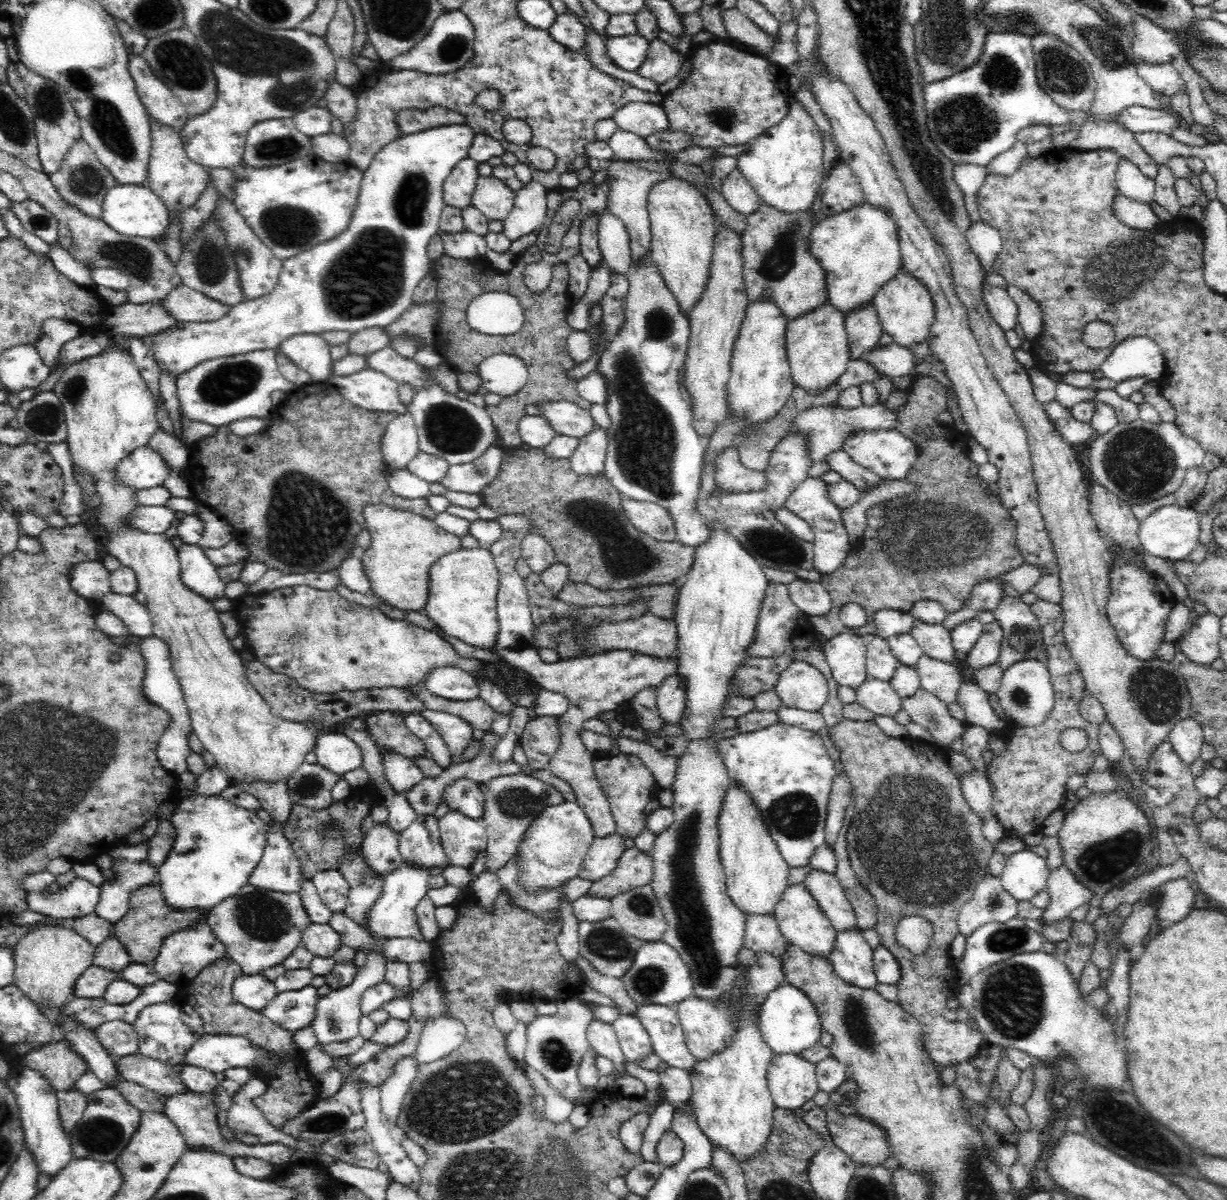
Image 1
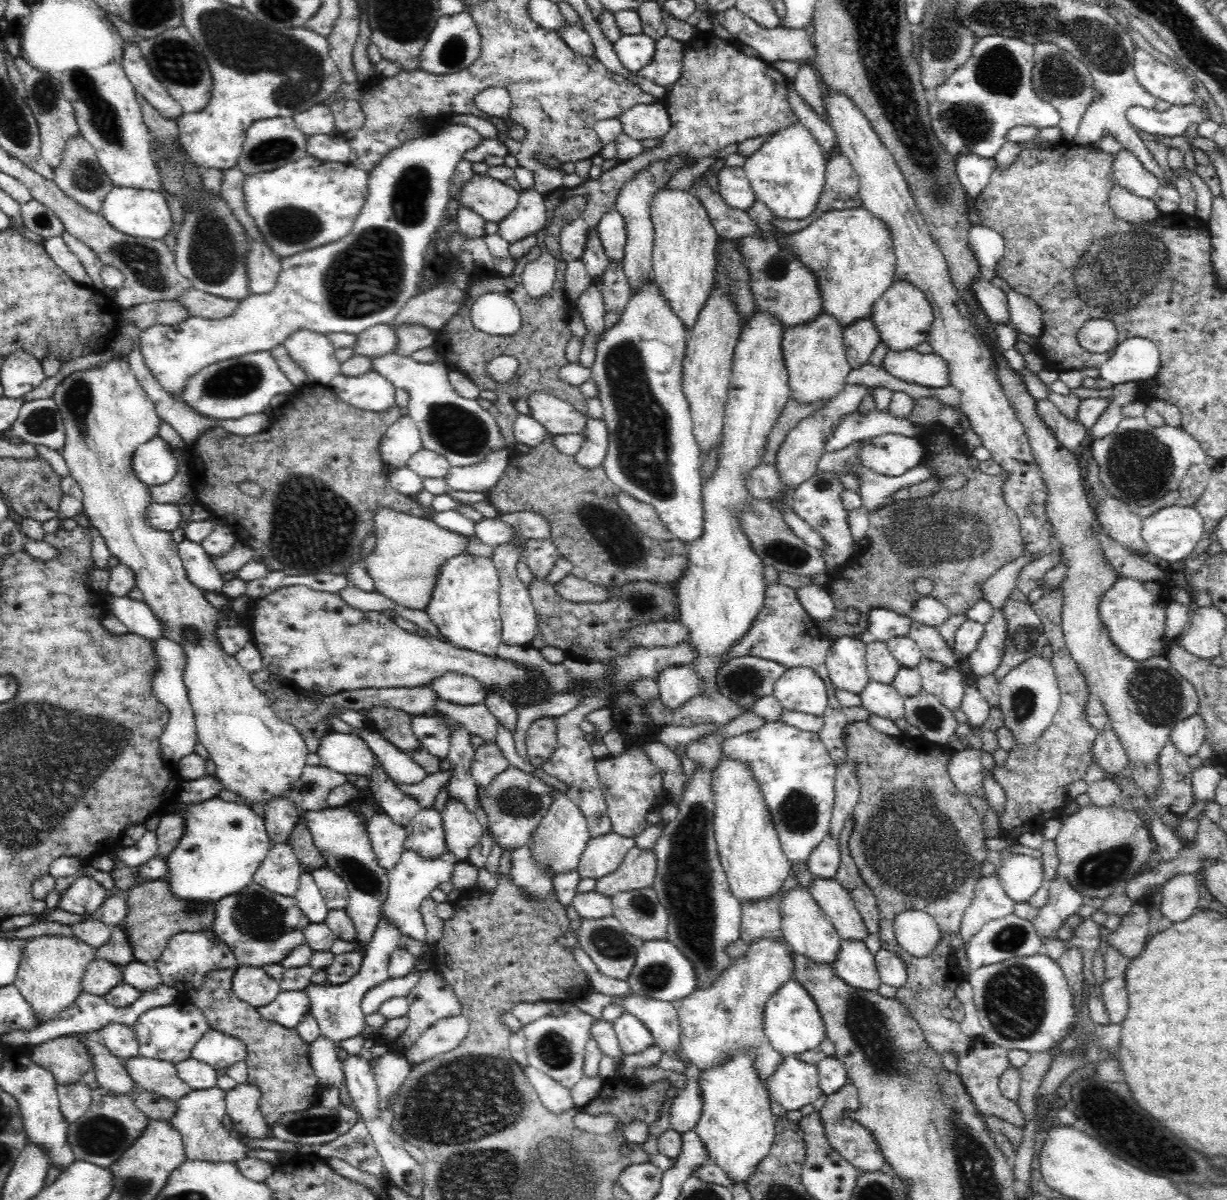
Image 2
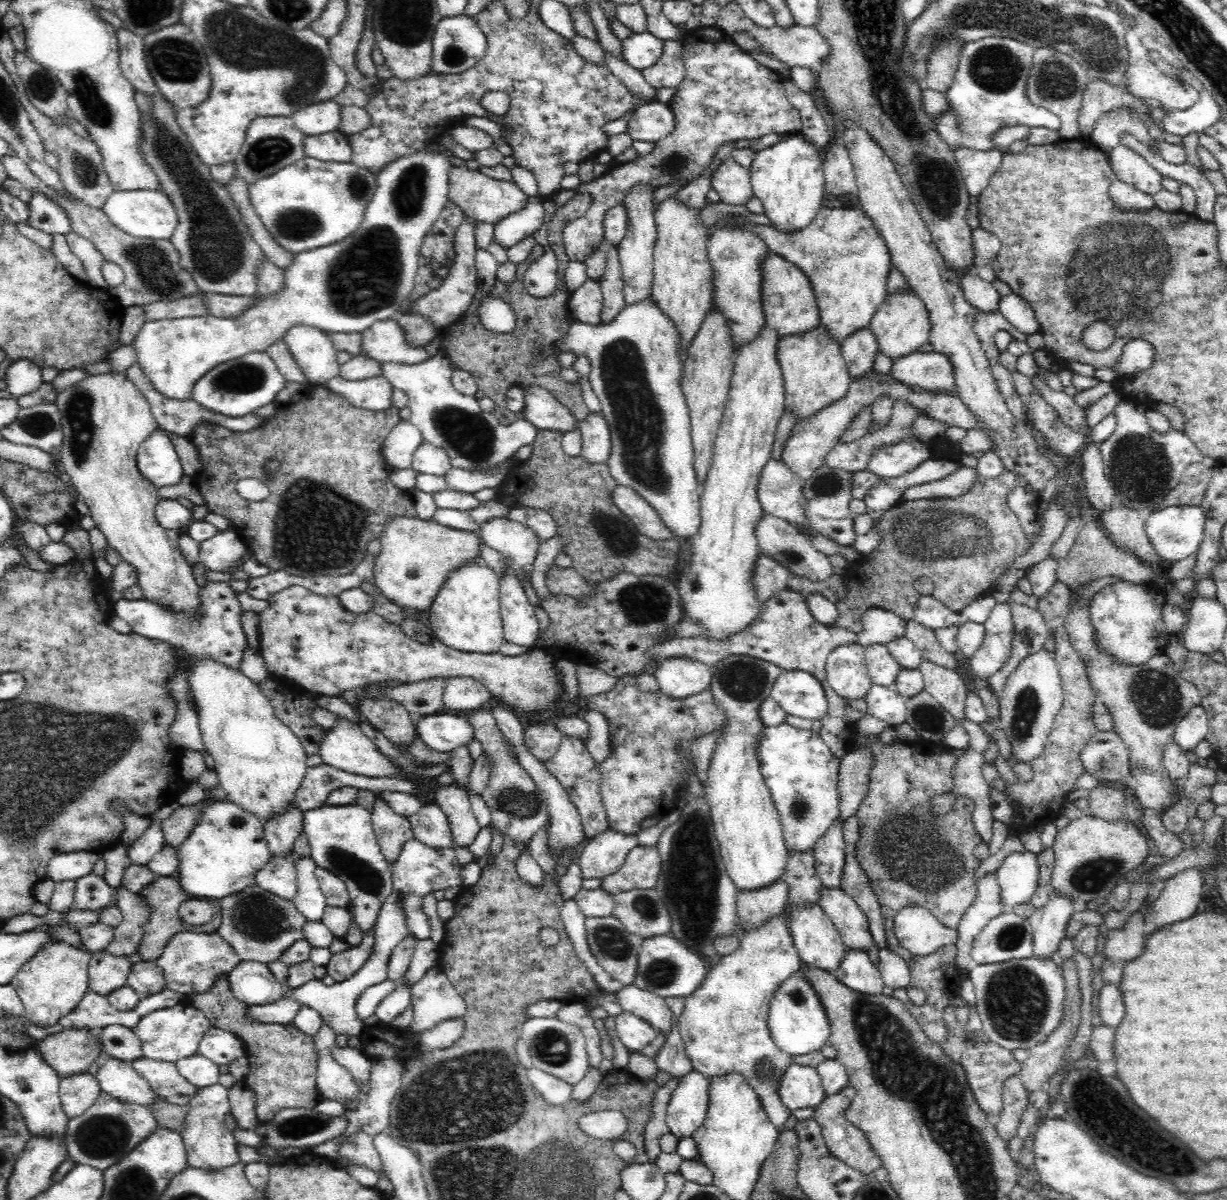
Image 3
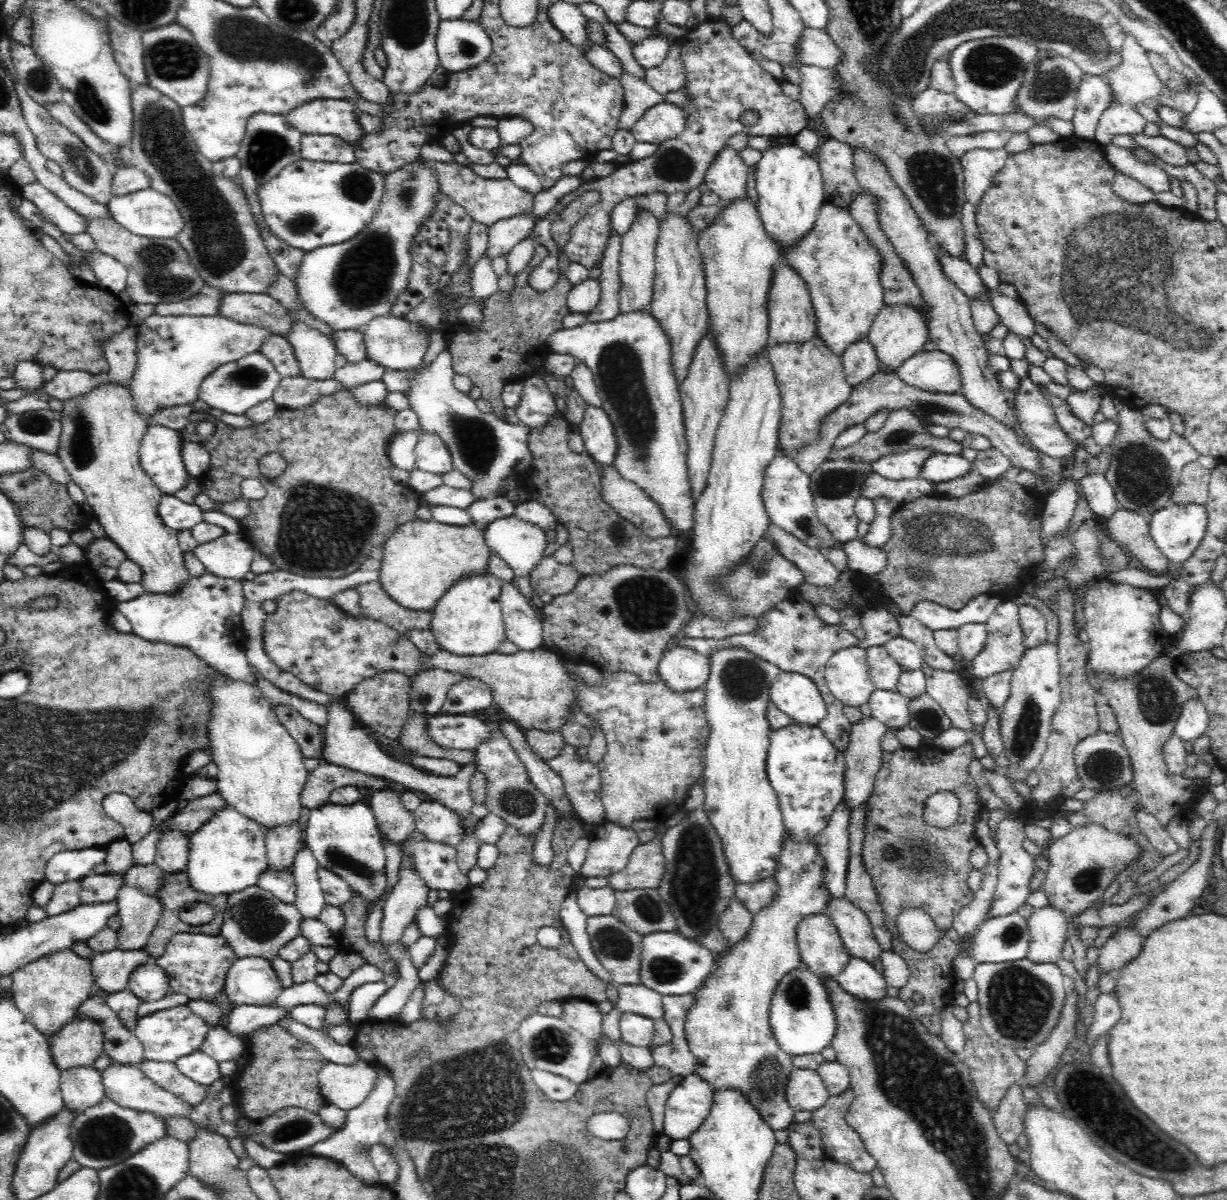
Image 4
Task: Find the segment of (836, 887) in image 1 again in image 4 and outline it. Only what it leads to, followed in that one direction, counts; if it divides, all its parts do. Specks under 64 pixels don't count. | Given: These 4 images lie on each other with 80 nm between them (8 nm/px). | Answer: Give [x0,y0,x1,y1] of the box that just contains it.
[826,897,883,966]

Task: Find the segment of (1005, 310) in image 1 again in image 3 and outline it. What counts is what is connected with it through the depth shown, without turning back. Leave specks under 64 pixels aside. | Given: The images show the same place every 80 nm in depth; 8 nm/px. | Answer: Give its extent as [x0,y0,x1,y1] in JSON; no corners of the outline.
[958,267,1000,313]

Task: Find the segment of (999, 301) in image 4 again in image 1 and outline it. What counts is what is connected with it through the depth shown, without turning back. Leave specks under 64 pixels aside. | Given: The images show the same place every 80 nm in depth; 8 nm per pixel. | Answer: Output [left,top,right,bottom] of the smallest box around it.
[1007,285,1043,340]

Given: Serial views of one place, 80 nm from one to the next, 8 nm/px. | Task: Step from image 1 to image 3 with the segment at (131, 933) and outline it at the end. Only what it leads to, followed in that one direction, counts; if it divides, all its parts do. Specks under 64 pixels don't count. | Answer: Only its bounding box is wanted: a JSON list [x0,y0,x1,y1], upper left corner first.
[136,875,222,961]

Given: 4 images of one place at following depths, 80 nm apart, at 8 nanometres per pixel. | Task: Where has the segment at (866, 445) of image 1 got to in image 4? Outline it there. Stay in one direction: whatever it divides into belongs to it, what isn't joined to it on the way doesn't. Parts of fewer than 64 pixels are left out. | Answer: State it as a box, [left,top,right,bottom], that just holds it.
[871,450,933,480]

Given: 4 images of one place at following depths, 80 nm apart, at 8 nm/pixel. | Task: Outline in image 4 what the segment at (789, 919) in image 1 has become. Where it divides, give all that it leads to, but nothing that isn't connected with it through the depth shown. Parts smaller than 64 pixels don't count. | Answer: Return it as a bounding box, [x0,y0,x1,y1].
[796,915,851,978]

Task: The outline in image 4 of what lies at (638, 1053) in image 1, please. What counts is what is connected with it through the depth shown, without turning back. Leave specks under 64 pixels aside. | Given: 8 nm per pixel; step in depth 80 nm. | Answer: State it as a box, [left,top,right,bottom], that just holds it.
[619,1012,655,1046]

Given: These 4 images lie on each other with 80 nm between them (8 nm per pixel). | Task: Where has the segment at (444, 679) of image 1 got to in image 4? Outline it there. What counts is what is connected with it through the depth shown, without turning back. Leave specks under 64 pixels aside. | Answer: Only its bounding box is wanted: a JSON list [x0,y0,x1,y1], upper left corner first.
[439,678,493,715]

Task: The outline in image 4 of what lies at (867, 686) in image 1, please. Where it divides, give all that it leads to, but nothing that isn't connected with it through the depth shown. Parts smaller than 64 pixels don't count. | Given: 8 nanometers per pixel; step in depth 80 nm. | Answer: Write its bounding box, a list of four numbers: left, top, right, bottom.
[869,689,911,731]

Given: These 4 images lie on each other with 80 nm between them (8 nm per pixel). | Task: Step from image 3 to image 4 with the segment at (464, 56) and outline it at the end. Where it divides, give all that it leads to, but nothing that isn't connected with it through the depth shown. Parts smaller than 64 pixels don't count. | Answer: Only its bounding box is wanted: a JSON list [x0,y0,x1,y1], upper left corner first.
[435,19,492,72]

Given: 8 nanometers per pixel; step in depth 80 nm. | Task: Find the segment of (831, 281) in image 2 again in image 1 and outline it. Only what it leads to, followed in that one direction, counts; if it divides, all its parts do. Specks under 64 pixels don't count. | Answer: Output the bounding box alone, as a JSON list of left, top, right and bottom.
[809,203,901,316]

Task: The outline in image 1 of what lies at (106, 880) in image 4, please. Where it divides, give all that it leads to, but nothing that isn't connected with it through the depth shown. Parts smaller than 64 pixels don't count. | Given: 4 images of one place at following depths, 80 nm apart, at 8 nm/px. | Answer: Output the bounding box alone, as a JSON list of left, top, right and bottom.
[27,877,100,922]

